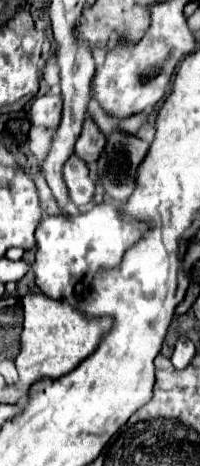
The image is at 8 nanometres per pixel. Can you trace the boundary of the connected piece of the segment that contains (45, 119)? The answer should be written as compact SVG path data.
M46 94L34 100L32 104L32 122L44 124L48 128L58 128L58 120L62 118L62 96Z

